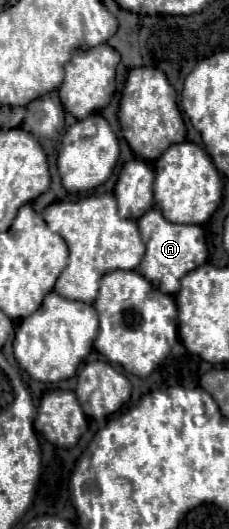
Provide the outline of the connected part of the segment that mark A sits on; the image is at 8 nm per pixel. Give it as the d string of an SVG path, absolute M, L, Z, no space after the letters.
M150 209L148 213L144 213L144 217L138 219L138 227L140 227L142 241L146 245L146 255L144 255L138 271L158 291L168 293L168 295L176 295L176 291L180 289L180 279L188 271L202 265L206 261L206 257L208 257L202 227L200 225L176 225L176 223L170 223L170 221L166 221L162 217L162 213L158 209Z

